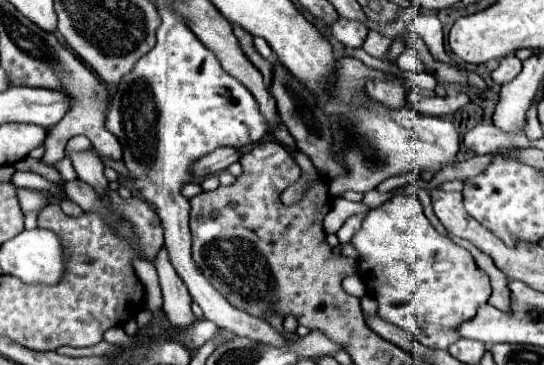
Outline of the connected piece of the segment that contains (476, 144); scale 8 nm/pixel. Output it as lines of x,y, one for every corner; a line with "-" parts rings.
477,124
473,130
469,130
465,134
463,144
467,148
471,148
475,154
489,154
489,152
493,152
497,148
513,146
515,136
503,132
501,128
497,130
493,124

